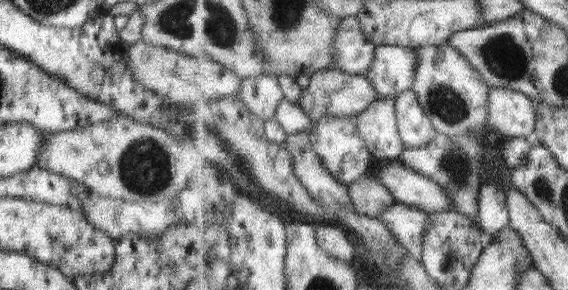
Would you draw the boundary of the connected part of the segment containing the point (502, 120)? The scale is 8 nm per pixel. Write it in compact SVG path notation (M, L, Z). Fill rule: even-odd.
M492 87L490 130L510 137L528 138L533 144L542 142L539 131L538 102L506 87Z

